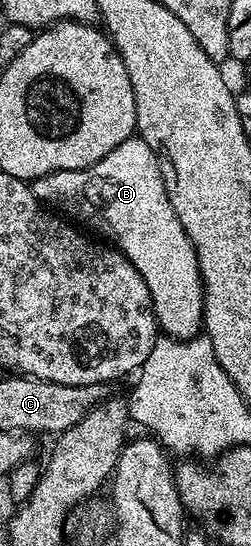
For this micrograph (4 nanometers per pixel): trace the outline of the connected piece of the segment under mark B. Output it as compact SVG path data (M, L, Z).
M144 139L121 141L113 153L101 157L93 166L43 175L31 183L31 188L45 205L73 217L84 228L92 227L96 236L110 240L145 277L155 311L163 311L163 307L191 307L191 299L203 299L197 253L167 196L159 158Z

